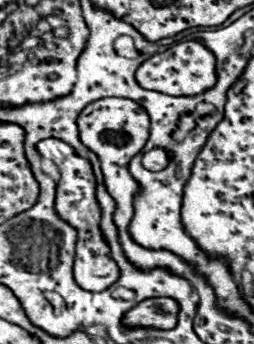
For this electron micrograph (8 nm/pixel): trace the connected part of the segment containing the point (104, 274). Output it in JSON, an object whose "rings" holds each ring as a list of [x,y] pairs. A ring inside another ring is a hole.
{"rings":[[[42,139],[38,143],[38,153],[42,157],[52,159],[60,169],[60,181],[56,189],[56,211],[58,215],[78,229],[76,243],[76,261],[74,261],[74,279],[82,289],[88,291],[104,291],[120,277],[120,267],[108,255],[110,247],[100,229],[100,205],[96,199],[96,177],[92,173],[92,165],[88,159],[80,157],[68,143],[60,139]]]}

